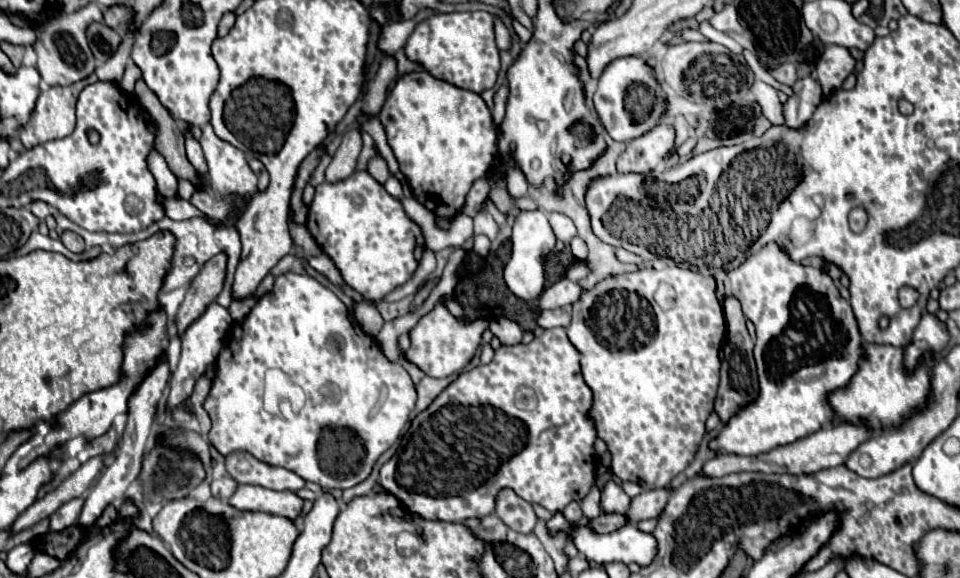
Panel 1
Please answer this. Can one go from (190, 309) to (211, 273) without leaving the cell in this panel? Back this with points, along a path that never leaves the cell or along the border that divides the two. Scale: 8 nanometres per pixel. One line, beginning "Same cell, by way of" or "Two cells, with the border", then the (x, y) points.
Same cell, by way of (191, 309)

